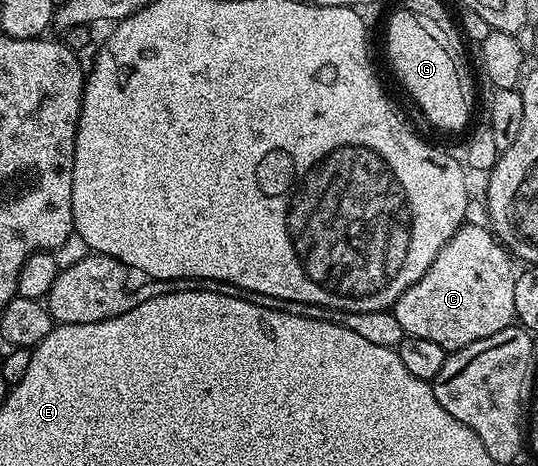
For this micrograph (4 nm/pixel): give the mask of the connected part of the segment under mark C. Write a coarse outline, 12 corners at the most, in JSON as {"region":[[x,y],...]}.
{"region":[[458,228],[391,307],[446,352],[517,317],[514,259]]}

